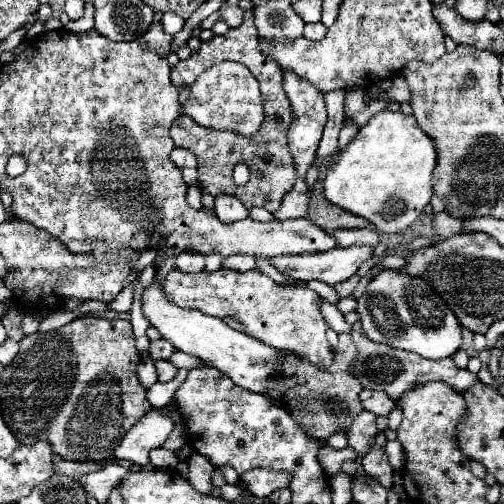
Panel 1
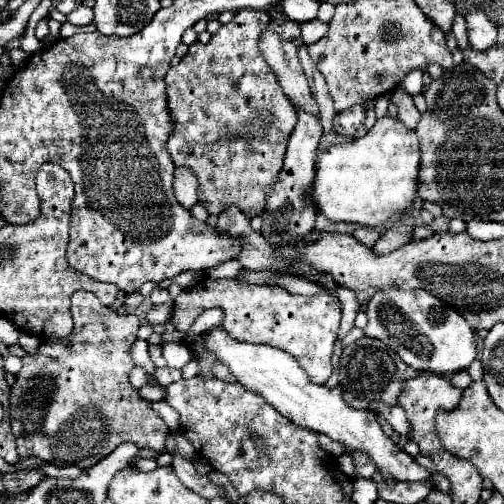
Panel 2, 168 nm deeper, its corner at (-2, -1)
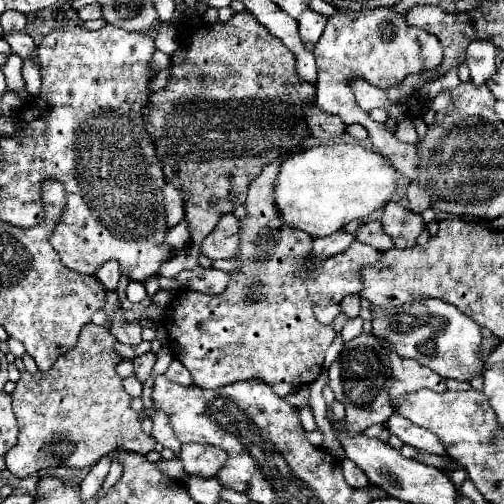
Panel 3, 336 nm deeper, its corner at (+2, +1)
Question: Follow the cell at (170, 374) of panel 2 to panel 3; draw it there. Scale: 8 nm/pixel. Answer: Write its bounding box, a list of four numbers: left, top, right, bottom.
[166,358,194,386]

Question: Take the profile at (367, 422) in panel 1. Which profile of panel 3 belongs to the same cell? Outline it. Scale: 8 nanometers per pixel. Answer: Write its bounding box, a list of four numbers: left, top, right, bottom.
[341,458,368,488]

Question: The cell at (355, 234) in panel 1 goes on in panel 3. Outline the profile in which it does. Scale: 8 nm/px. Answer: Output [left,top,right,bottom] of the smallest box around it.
[356,220,394,250]

